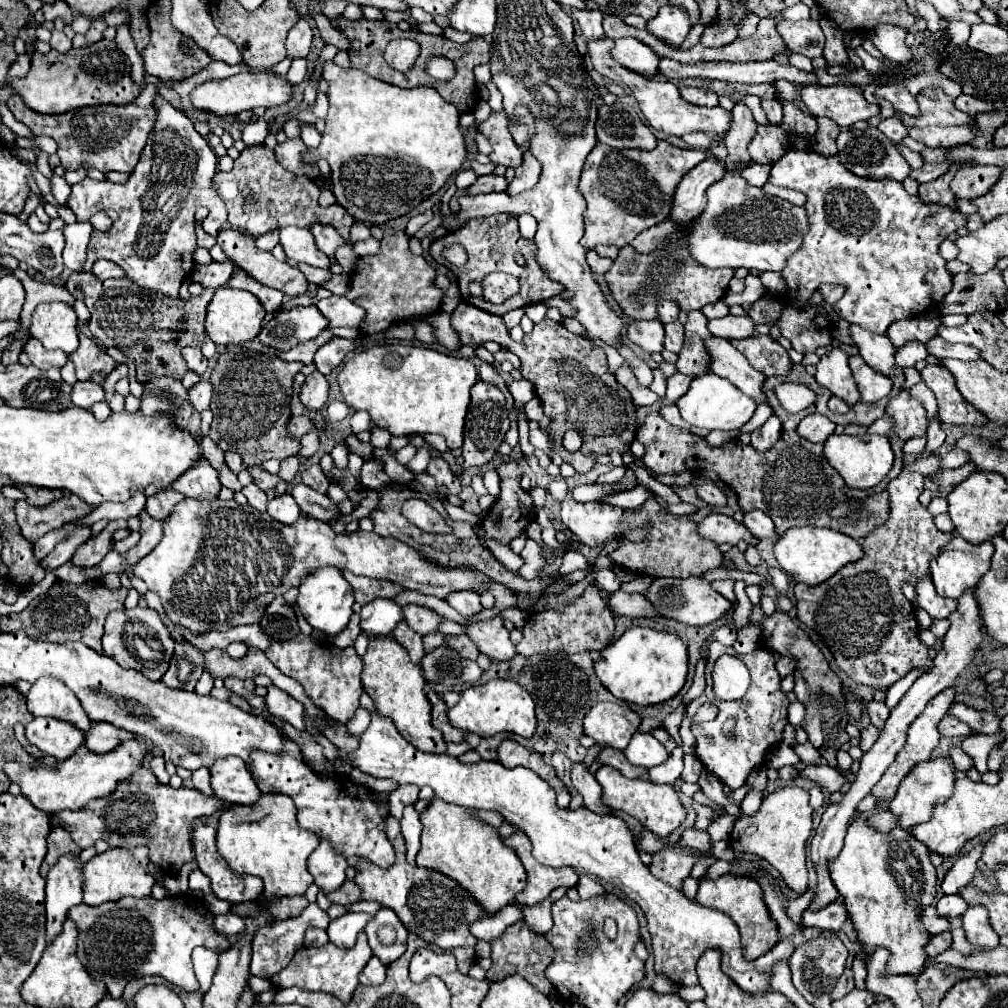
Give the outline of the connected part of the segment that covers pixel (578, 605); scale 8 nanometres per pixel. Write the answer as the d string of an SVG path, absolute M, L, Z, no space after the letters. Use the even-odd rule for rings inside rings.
M589 585L567 609L563 611L543 611L531 615L527 625L523 627L523 639L517 643L517 653L523 657L531 657L535 653L545 651L563 651L563 653L581 653L581 651L603 651L615 633L613 613L603 601L599 589Z

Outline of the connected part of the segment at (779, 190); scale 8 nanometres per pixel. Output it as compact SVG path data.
M767 183L767 185L763 185L763 189L769 191L771 195L777 195L777 197L789 201L789 203L795 203L795 205L805 205L805 201L807 201L807 197L803 193L793 191L793 189L787 189L787 187L775 187L775 185L769 185Z

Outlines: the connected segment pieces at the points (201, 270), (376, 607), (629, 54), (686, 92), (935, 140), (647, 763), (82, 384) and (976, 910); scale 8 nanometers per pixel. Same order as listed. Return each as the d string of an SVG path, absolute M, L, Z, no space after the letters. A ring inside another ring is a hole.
M212 262L209 265L196 265L191 274L194 282L200 283L203 287L218 288L231 278L234 262Z
M375 599L361 609L361 631L379 637L391 635L395 625L403 619L401 607L391 599Z
M617 39L611 55L617 63L643 77L653 77L659 73L661 55L637 39Z
M683 87L681 95L685 101L693 105L703 105L703 107L717 107L717 93L711 89L699 89L699 87Z
M909 127L909 137L927 147L957 147L967 145L975 137L973 127Z
M635 733L623 753L633 765L641 765L647 769L661 765L669 757L665 747L651 733Z
M77 381L73 385L71 399L73 399L73 405L83 407L83 409L91 409L93 403L105 401L105 391L103 391L103 385L99 385L99 383L93 383L93 381Z
M983 905L969 907L963 913L963 929L965 929L969 943L973 943L973 945L981 945L987 949L993 949L999 945L999 937L993 931L993 927L987 919L987 909Z

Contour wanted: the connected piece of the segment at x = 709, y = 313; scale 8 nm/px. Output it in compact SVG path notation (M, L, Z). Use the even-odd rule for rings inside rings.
M722 300L706 305L701 310L708 319L721 318L729 314L729 306Z

